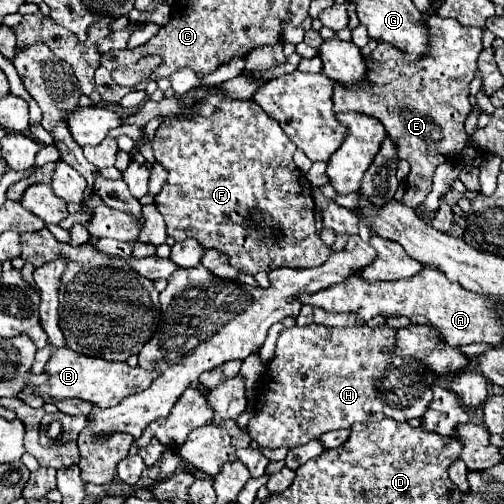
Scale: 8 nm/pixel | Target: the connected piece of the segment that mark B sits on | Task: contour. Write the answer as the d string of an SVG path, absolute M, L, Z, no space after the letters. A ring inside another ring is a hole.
M70 347L56 349L44 367L44 373L48 375L48 381L38 387L26 385L22 389L22 395L36 395L46 403L58 403L66 397L78 397L78 399L92 401L96 407L102 409L118 405L122 399L126 399L126 395L134 395L146 389L158 377L156 371L148 373L140 367L130 367L128 363L122 361L106 361L100 357L78 355L76 351L70 351Z

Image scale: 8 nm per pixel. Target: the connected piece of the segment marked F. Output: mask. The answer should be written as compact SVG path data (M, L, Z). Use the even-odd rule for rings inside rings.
M228 101L224 103L216 113L212 113L210 117L200 117L194 115L190 119L172 119L170 123L162 123L152 139L152 149L156 155L156 161L166 169L168 179L164 189L156 195L154 203L158 207L158 211L162 213L164 221L166 221L166 231L168 235L172 235L176 241L184 241L186 237L196 239L198 243L202 243L202 247L206 249L216 249L224 255L230 257L230 265L238 267L238 271L248 273L248 275L256 275L258 271L274 271L280 267L318 267L322 265L328 255L332 253L328 245L324 245L324 241L316 235L316 205L314 205L314 197L312 197L312 185L308 183L308 179L302 177L302 173L298 171L298 167L294 165L294 143L286 137L286 133L282 131L280 123L276 119L270 119L270 115L266 115L262 111L262 107L258 107L258 103L254 101Z

